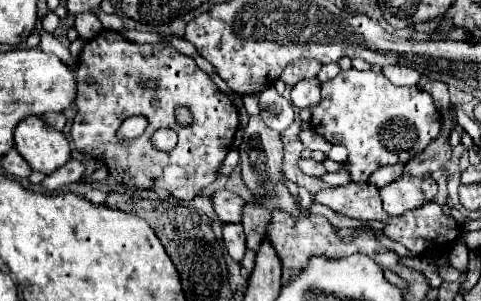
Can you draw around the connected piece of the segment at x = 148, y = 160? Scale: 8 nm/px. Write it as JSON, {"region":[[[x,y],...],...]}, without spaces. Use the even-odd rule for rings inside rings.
{"region":[[[104,29],[86,41],[76,65],[76,75],[78,111],[70,127],[70,137],[76,149],[86,159],[102,163],[116,183],[140,189],[166,189],[176,199],[190,201],[218,177],[218,169],[230,151],[238,129],[238,109],[218,91],[192,57],[162,43],[132,43],[120,33]],[[146,79],[154,79],[158,89],[146,89],[142,85]],[[176,105],[186,105],[192,111],[192,125],[180,127],[176,123]],[[130,115],[148,115],[148,127],[138,139],[118,139],[116,131]],[[160,127],[178,133],[178,143],[172,151],[160,151],[152,145],[152,133]]]}

